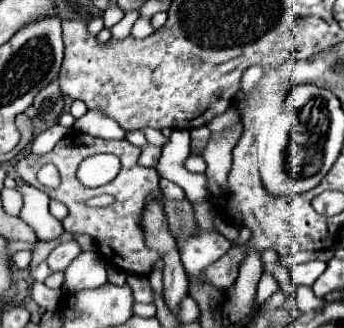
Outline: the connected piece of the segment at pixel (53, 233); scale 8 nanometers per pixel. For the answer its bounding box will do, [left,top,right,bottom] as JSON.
[17,183,63,241]

